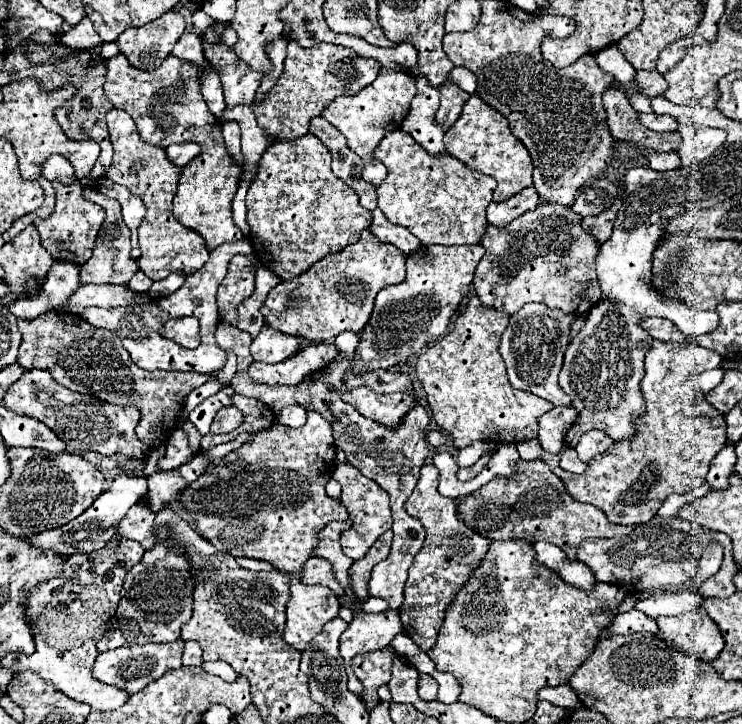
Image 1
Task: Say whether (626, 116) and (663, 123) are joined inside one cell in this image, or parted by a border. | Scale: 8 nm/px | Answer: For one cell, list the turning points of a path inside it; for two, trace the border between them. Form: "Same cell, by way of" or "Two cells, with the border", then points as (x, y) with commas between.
Two cells, with the border (638, 113), (640, 125), (645, 126), (645, 128), (648, 128), (653, 132), (667, 133), (677, 131)

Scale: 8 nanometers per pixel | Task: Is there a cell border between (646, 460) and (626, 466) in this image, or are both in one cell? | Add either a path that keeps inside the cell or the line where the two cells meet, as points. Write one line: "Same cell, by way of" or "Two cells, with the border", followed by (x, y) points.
Same cell, by way of (634, 471)

